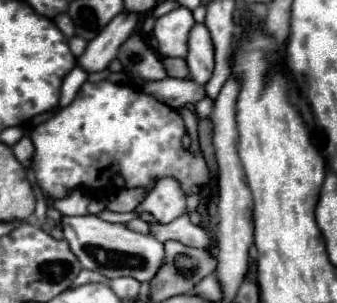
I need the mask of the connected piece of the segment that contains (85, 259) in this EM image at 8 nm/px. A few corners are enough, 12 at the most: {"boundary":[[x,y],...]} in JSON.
{"boundary":[[96,215],[62,217],[84,269],[152,281],[164,243]]}

